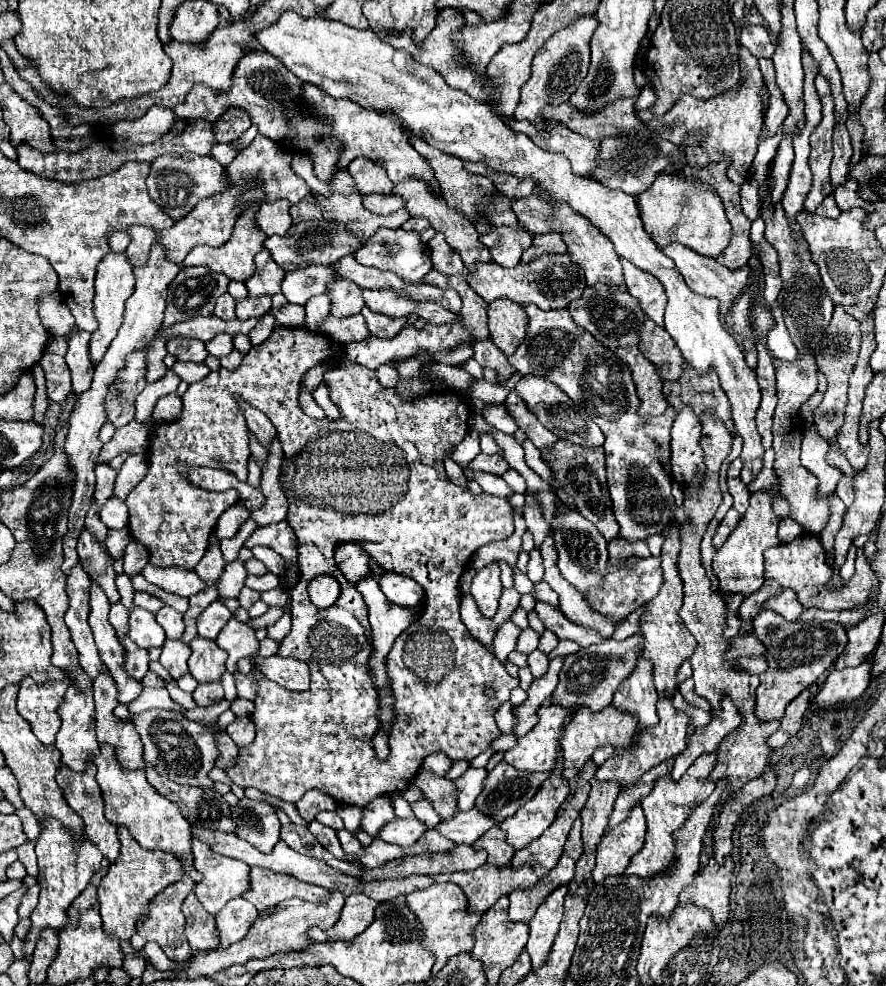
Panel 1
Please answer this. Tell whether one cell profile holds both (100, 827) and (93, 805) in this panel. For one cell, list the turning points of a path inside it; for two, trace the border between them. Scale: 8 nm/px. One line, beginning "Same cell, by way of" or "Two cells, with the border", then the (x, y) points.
Same cell, by way of (96, 816)

